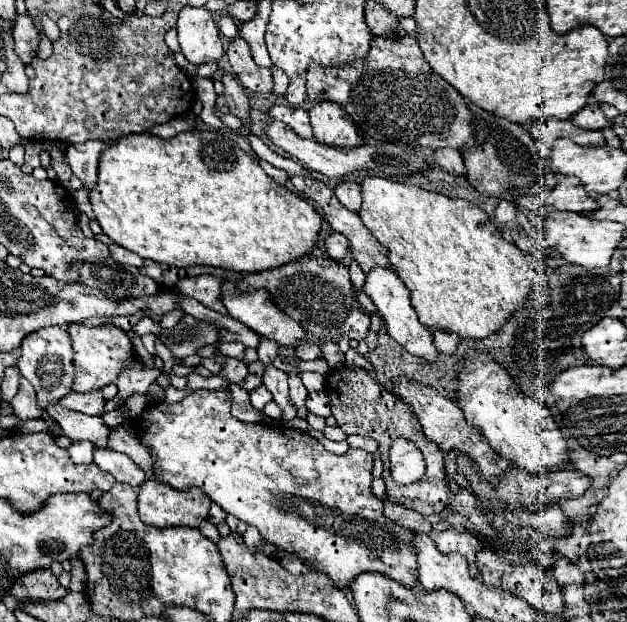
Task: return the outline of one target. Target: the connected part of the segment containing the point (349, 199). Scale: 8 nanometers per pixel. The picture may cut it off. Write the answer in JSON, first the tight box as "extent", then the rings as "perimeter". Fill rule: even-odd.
{"extent":[334,180,362,212],"perimeter":[[[346,180],[342,184],[338,184],[334,188],[334,194],[338,196],[338,200],[352,212],[360,212],[362,206],[362,196],[360,196],[360,184],[356,184],[354,180]]]}

